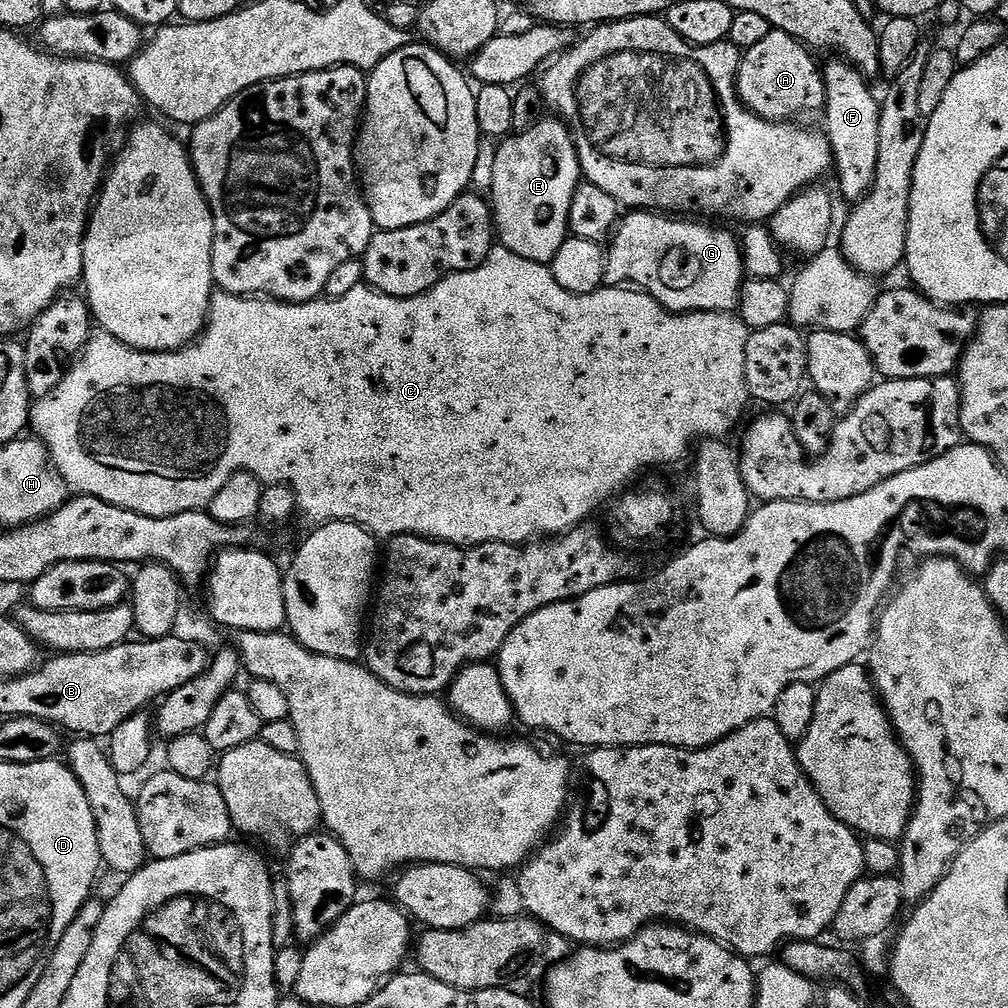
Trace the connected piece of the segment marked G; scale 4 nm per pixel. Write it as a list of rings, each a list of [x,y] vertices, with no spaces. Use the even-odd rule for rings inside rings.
[[[632,210],[621,219],[606,248],[605,285],[635,286],[646,292],[667,308],[669,312],[727,312],[737,311],[740,303],[740,288],[744,285],[746,273],[744,259],[740,253],[737,233],[724,228],[711,228],[711,223],[695,224],[692,218],[673,218],[656,210]]]

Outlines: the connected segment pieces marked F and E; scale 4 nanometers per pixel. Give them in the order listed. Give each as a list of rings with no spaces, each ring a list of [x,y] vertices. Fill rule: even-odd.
[[[832,58],[822,68],[824,77],[825,116],[822,131],[832,147],[834,176],[840,179],[840,192],[851,202],[864,199],[872,189],[878,170],[878,126],[880,125],[881,101],[872,93],[869,81],[846,60]]]
[[[560,118],[552,119],[556,120],[540,119],[530,130],[509,135],[497,147],[494,158],[494,182],[490,193],[492,219],[499,243],[506,250],[530,262],[546,265],[551,265],[554,254],[558,254],[558,246],[562,246],[562,242],[570,235],[570,202],[574,202],[574,194],[582,182],[573,133],[569,125],[567,128]]]

